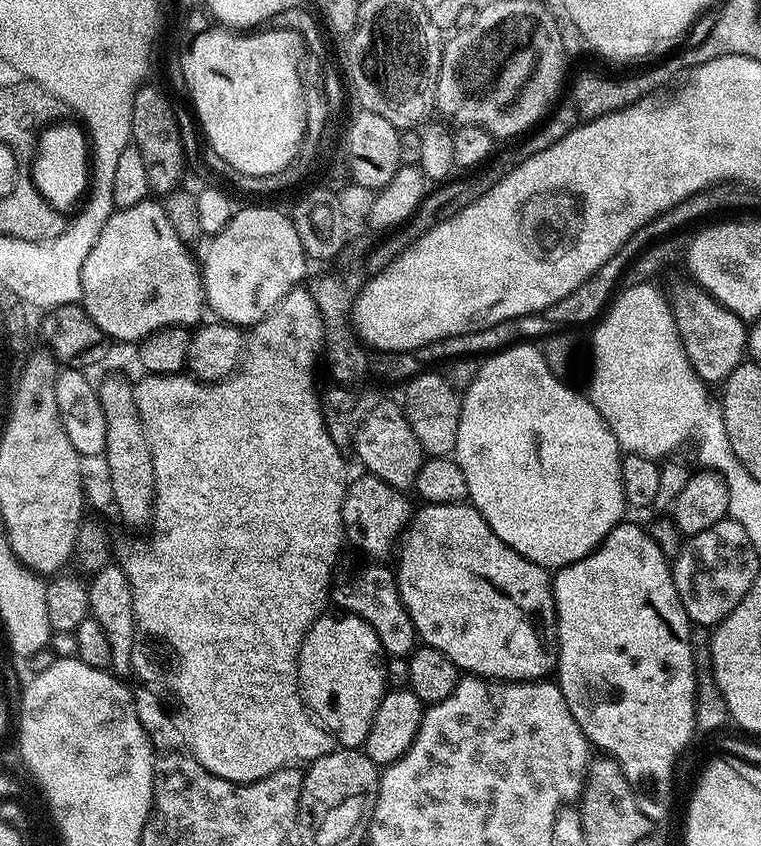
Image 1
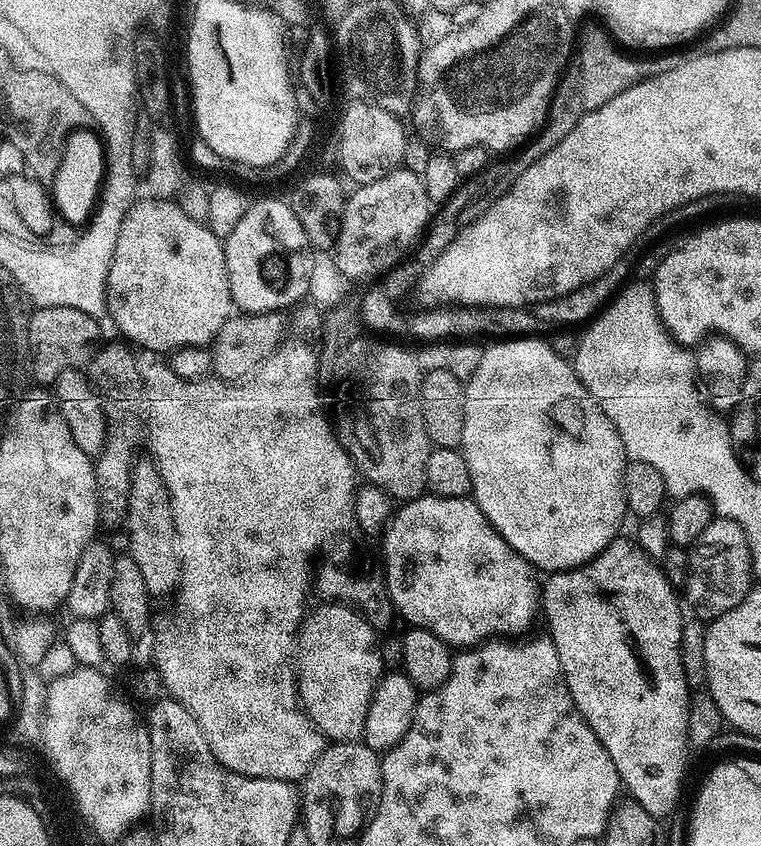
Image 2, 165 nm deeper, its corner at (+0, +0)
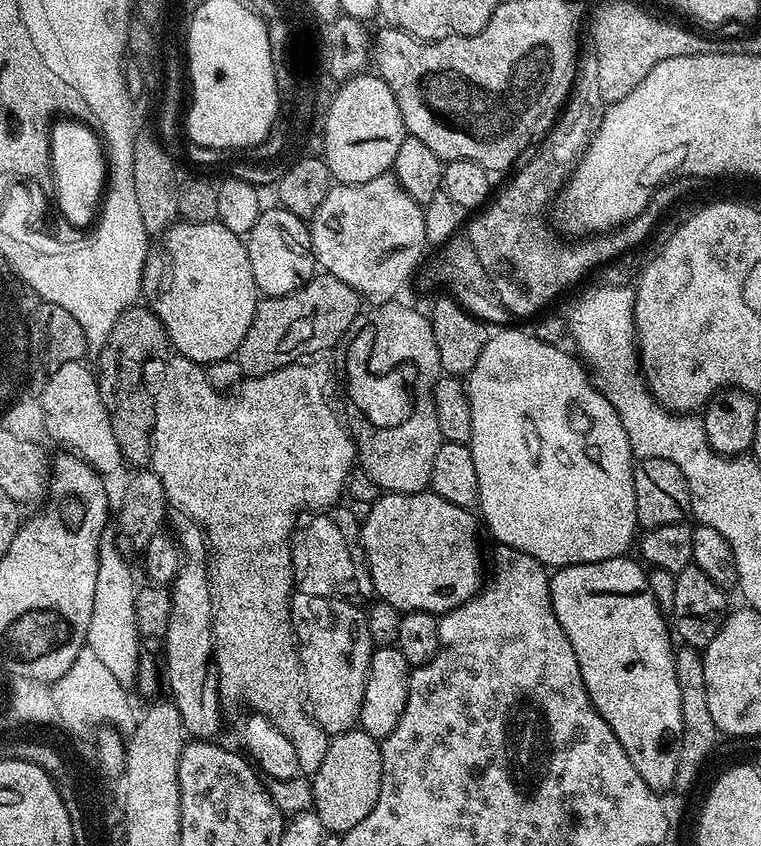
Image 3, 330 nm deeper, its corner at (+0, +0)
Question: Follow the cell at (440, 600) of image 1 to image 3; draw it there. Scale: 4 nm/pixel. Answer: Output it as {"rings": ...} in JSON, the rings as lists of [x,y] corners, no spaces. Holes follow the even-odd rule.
{"rings":[[[425,490],[412,492],[408,496],[384,492],[370,505],[367,512],[368,517],[360,524],[360,542],[364,550],[364,562],[372,576],[373,589],[379,599],[390,602],[390,606],[397,608],[401,614],[443,614],[462,606],[480,591],[480,544],[476,541],[478,520],[469,509],[454,506],[454,502],[446,502],[446,498]]]}

